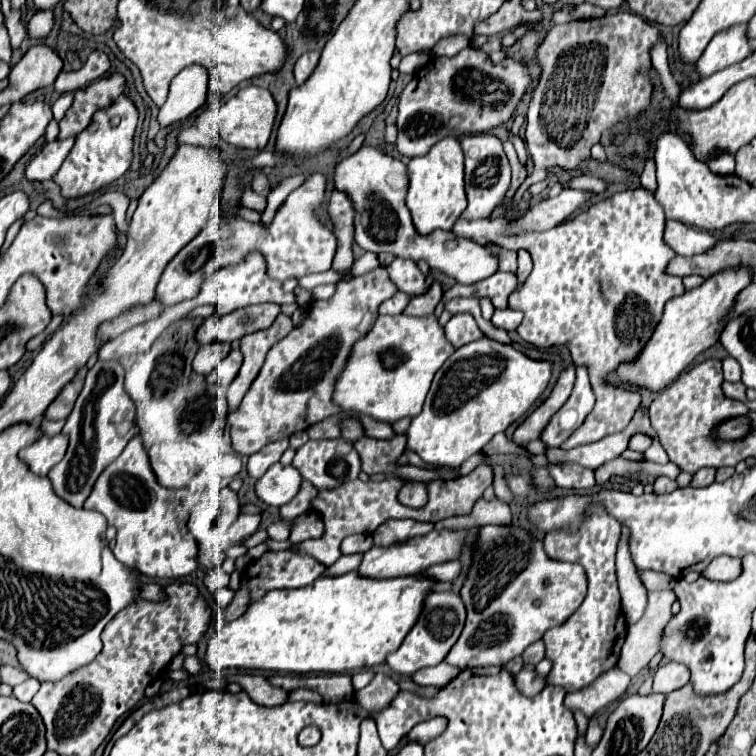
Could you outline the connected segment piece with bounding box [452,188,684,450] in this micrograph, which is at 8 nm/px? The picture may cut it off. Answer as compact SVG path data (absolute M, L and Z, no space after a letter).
M638 188L618 192L612 198L606 198L586 212L578 214L572 220L566 220L552 230L540 234L524 234L524 236L504 236L508 228L508 218L484 218L484 220L458 220L452 232L460 238L476 240L478 244L500 244L502 248L524 248L530 252L534 268L526 278L522 288L514 290L508 302L508 308L524 312L524 320L518 326L518 334L524 342L536 348L550 348L550 346L566 346L572 352L576 366L586 366L590 374L590 384L596 394L596 406L584 420L584 424L560 446L562 450L576 448L580 444L592 444L602 440L608 434L620 432L632 420L636 408L640 406L640 394L628 392L620 394L620 388L606 386L606 378L616 372L616 368L628 360L634 360L640 354L640 348L650 340L656 324L660 322L664 304L680 296L684 292L684 284L678 276L668 276L664 268L676 256L670 246L664 244L664 210L656 204L654 194Z

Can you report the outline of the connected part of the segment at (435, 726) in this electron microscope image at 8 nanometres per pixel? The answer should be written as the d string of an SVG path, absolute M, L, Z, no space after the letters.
M432 718L428 722L420 722L418 726L414 726L408 736L406 736L406 744L410 742L418 742L418 744L426 744L428 740L440 736L440 732L444 732L444 718Z

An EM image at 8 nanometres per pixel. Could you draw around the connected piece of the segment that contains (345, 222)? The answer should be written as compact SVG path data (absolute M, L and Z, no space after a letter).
M334 190L328 200L328 216L334 226L336 238L338 238L338 252L334 258L332 268L334 270L348 270L354 262L352 258L352 220L354 220L354 208L352 202L344 192Z

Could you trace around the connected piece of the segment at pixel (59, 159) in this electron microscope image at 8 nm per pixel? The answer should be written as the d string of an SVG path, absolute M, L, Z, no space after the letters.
M70 136L66 140L56 140L52 144L46 144L44 150L40 154L36 154L36 158L28 164L26 178L28 180L36 180L36 182L52 180L52 176L58 172L60 164L64 162L68 152L72 150L74 142L76 142L76 136Z

